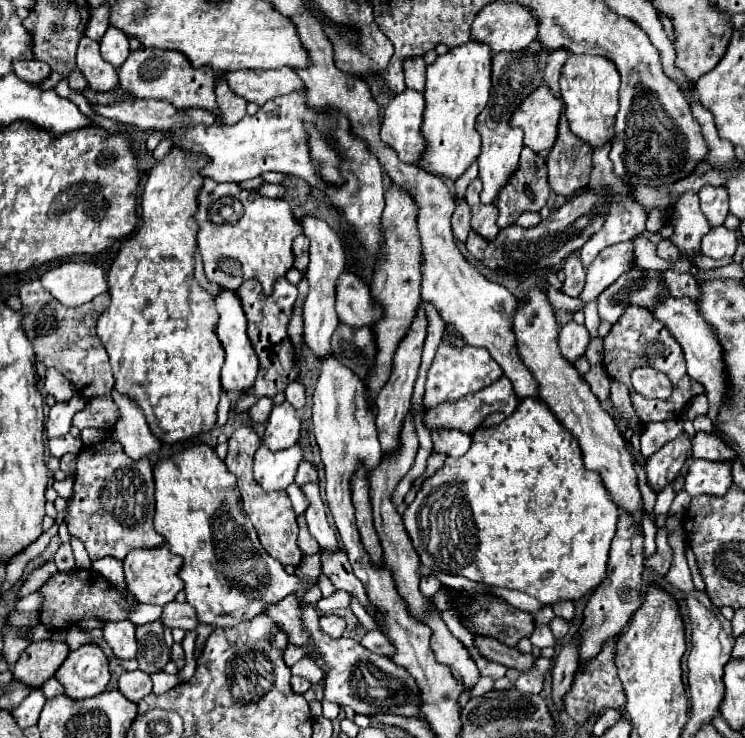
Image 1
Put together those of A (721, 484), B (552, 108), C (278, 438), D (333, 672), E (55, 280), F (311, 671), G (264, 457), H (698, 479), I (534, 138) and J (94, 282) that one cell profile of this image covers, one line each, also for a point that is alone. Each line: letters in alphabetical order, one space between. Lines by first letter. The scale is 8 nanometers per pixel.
A H
B I
C
D
E J
F
G

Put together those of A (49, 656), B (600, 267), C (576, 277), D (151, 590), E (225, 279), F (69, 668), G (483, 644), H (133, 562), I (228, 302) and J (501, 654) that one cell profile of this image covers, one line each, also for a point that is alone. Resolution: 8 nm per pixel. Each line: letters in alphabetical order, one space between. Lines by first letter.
A
B
C
D H
E
F
G J
I

